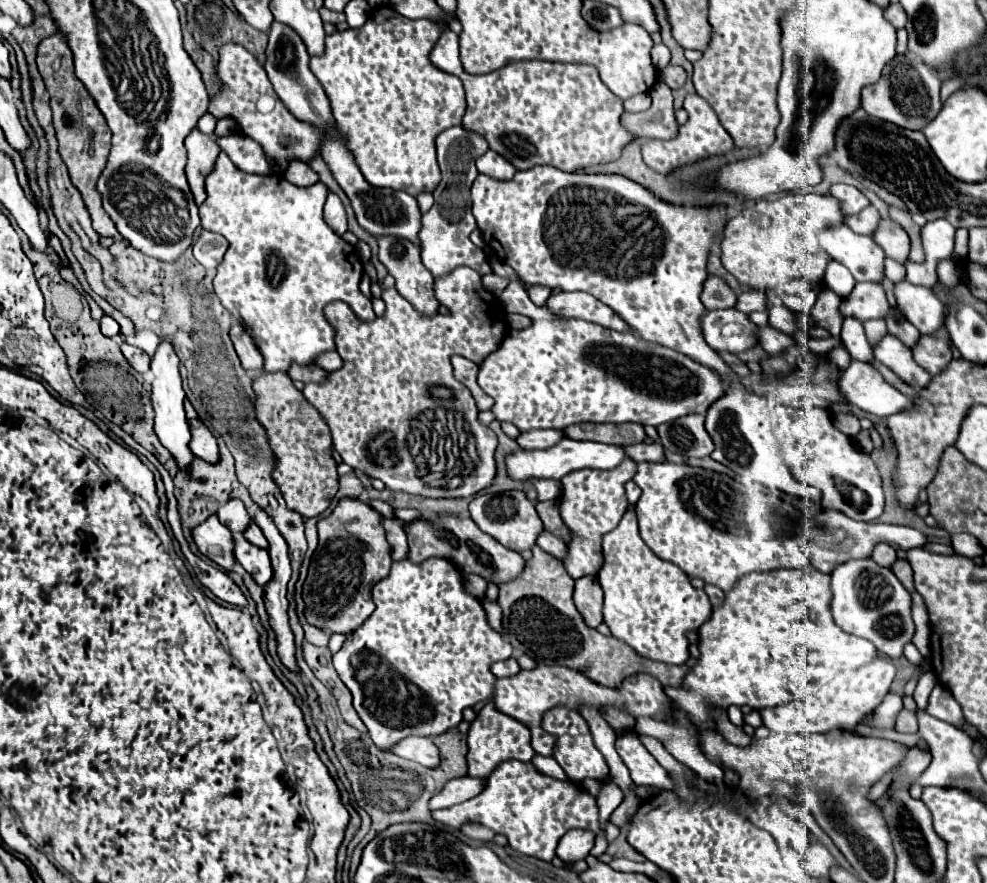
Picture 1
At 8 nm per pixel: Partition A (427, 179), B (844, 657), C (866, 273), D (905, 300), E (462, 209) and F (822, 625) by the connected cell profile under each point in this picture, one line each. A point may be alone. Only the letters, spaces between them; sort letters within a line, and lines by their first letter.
A
B F
C
D
E

